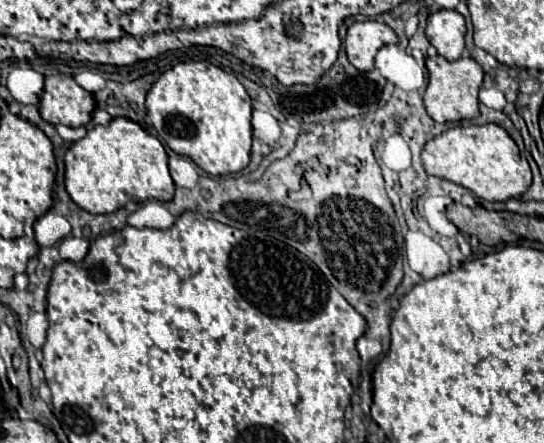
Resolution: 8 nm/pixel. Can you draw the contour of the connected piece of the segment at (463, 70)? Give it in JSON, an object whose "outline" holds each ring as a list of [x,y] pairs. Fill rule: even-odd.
{"outline":[[[435,56],[427,58],[425,66],[429,72],[429,82],[423,96],[423,104],[427,108],[427,114],[435,122],[461,122],[479,114],[477,94],[483,84],[483,68],[471,56],[463,56],[453,62],[445,60],[443,56]]]}

